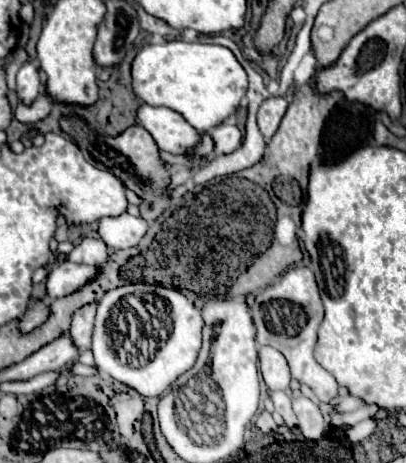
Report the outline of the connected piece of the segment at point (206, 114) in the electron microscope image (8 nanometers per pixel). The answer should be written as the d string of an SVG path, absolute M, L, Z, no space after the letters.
M179 39L165 41L161 45L145 45L133 59L131 79L133 79L133 91L141 101L149 105L163 105L163 107L177 111L197 131L209 131L215 125L223 123L231 113L237 111L239 101L247 91L247 73L227 47L187 43Z

